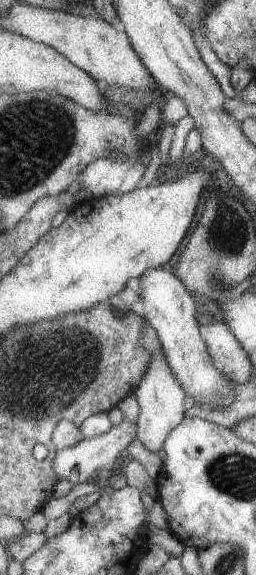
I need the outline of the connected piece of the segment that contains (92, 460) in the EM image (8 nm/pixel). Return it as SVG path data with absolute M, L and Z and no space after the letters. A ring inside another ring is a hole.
M124 419L120 425L110 429L110 433L106 433L98 439L84 439L82 443L78 443L72 449L58 451L56 471L60 473L62 479L70 479L74 485L76 483L90 483L100 469L114 469L116 471L120 465L122 451L128 449L128 445L134 445L138 441L138 433L140 433L140 423Z

